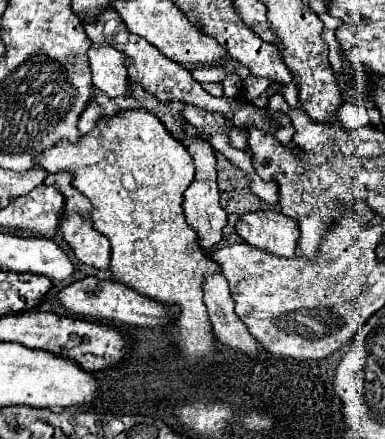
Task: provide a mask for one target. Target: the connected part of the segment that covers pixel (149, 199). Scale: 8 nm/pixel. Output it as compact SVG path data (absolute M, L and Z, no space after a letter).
M130 109L120 111L108 119L100 119L96 129L88 135L82 135L76 145L60 141L38 157L38 165L48 173L72 173L72 185L92 201L94 211L90 213L90 219L94 221L94 229L106 235L112 245L108 279L118 281L130 289L138 289L144 297L150 297L162 305L176 305L180 309L176 319L170 323L174 329L170 331L170 341L178 359L188 363L212 359L218 349L214 345L216 337L208 319L208 309L204 305L202 281L206 275L217 272L218 264L204 255L198 235L188 227L184 217L184 191L194 179L194 163L190 153L186 153L186 147L168 133L156 115L148 113L146 109Z

